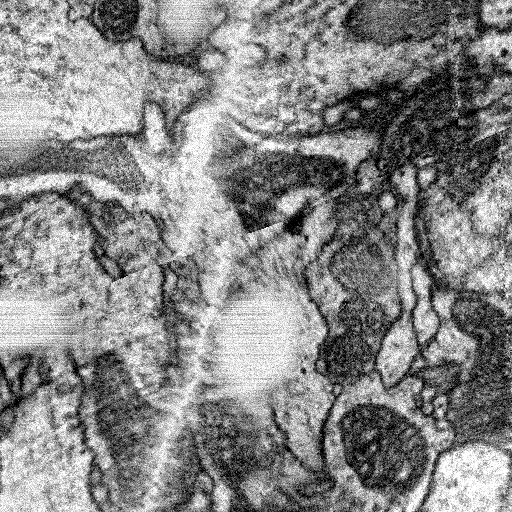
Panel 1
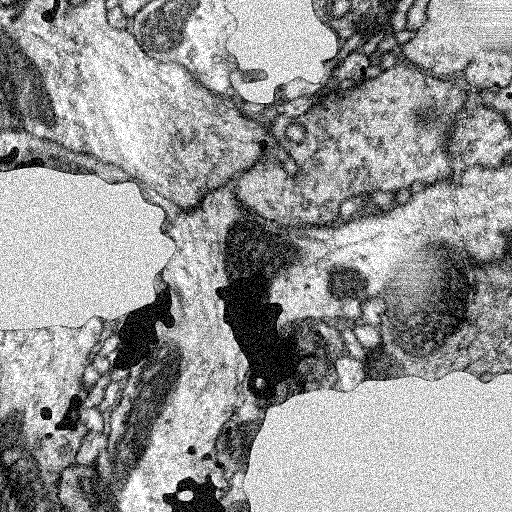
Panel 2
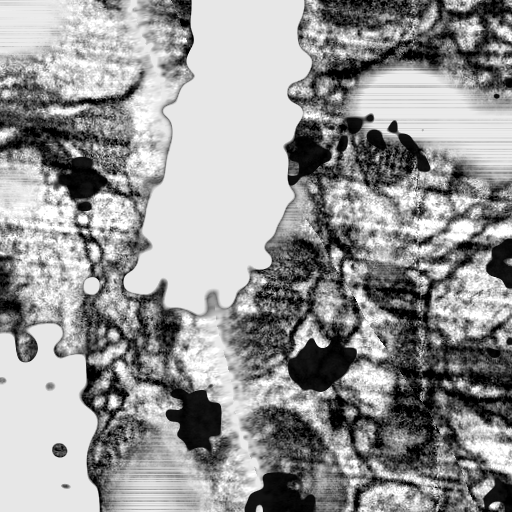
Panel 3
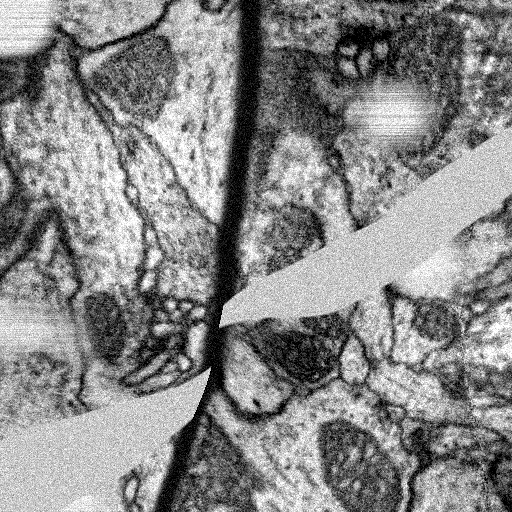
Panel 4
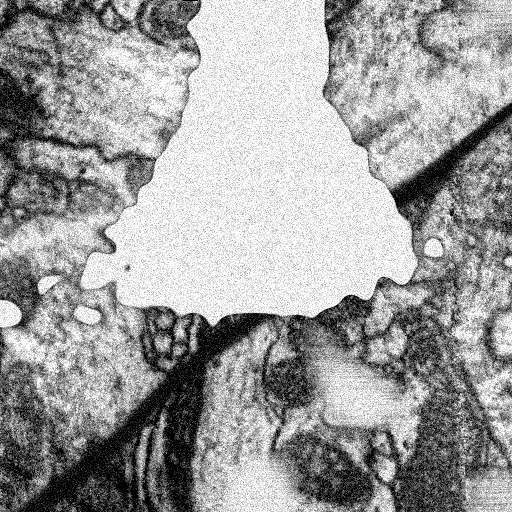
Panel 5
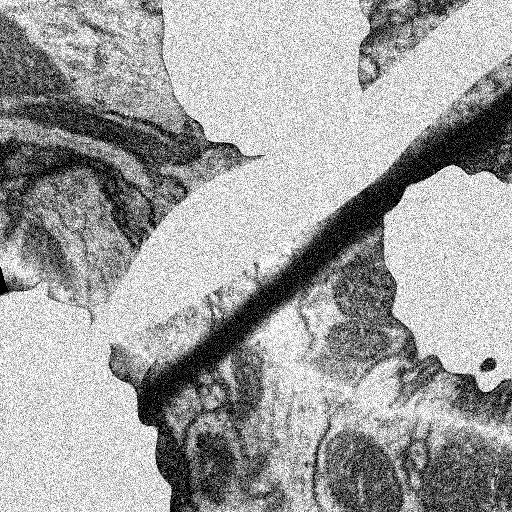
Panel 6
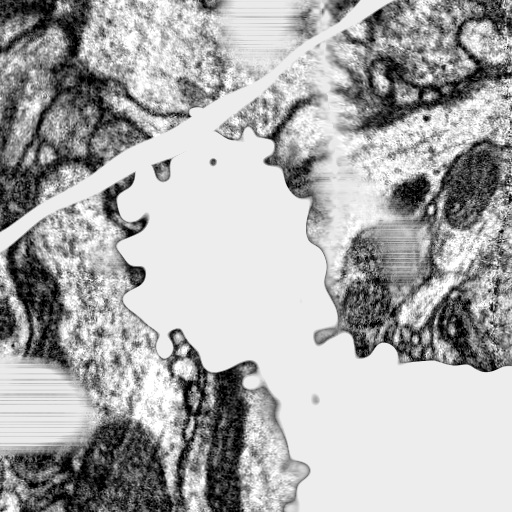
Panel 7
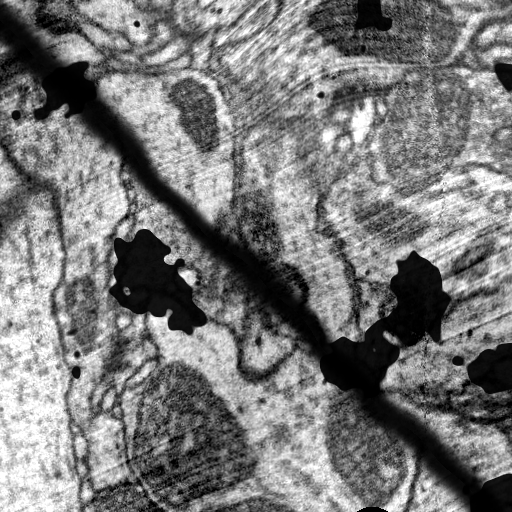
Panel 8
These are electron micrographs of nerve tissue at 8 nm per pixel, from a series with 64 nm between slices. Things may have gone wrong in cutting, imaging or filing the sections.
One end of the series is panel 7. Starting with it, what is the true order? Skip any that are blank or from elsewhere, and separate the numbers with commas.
7, 5, 2, 6, 1, 3, 4, 8

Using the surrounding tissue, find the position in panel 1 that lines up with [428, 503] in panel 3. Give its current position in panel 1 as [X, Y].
[508, 455]

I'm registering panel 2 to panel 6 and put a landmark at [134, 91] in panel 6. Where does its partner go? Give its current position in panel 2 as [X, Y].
[99, 116]

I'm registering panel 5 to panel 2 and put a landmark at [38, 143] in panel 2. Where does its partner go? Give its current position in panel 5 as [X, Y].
[35, 139]

